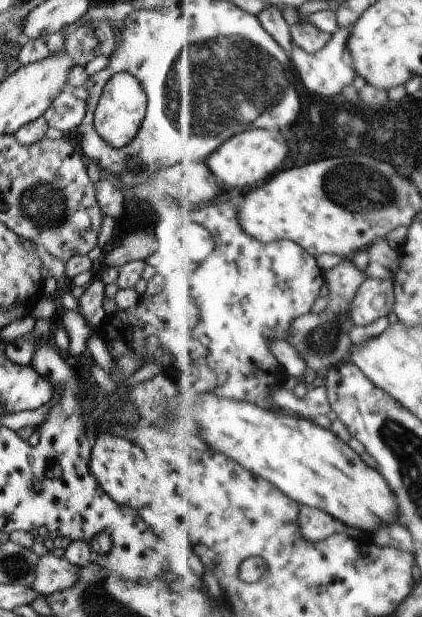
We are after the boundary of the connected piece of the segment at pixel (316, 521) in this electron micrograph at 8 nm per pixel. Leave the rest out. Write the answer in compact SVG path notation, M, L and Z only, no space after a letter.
M301 505L301 534L311 543L319 543L338 534L341 523L324 509Z

